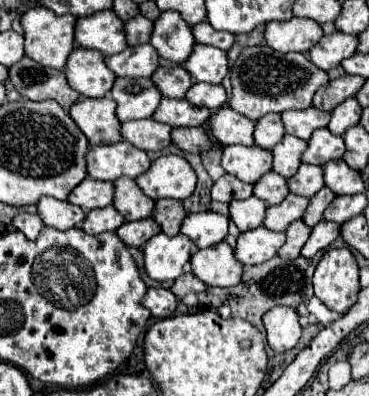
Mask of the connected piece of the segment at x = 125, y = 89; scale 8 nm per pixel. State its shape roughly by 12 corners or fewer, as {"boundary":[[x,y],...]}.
{"boundary":[[117,78],[121,122],[153,116],[163,98],[151,78]]}

